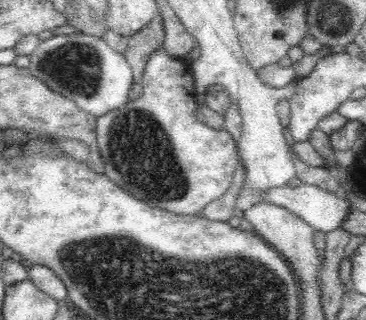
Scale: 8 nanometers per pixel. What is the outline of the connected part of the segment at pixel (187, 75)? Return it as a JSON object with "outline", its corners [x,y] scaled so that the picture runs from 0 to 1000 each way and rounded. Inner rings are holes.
{"outline":[[[443,144],[402,181],[383,263],[388,294],[366,319],[262,369],[260,447],[284,513],[281,541],[342,600],[423,650],[486,672],[546,672],[552,650],[604,619],[637,569],[653,500],[637,428],[615,403],[582,403],[544,381],[522,209],[505,188],[467,175]]]}

